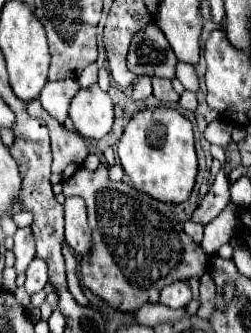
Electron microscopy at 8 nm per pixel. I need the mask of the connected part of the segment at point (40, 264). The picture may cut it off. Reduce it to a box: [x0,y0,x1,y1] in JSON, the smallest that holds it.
[24,257,48,295]

